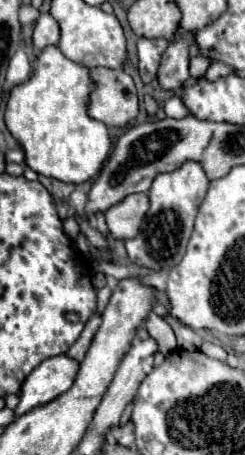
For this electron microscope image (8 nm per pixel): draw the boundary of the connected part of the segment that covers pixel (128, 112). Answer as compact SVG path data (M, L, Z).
M92 68L94 90L88 100L88 116L106 126L126 126L138 116L138 96L134 80L124 70Z

